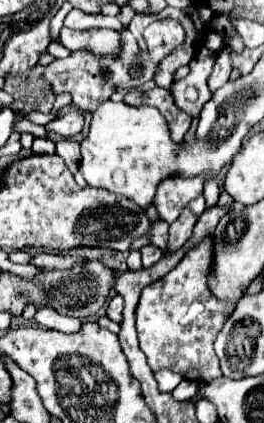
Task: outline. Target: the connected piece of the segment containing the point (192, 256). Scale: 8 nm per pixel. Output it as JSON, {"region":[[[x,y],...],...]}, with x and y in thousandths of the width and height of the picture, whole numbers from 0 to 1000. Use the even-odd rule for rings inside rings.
{"region":[[[780,556],[689,608],[659,641],[568,669],[538,688],[515,726],[515,783],[530,825],[583,877],[606,868],[659,868],[659,877],[697,896],[742,905],[795,905],[841,887],[826,844],[811,835],[811,801],[833,787],[848,759],[886,740],[902,707],[826,712],[803,697],[788,683],[803,617],[811,565],[803,556]]]}

